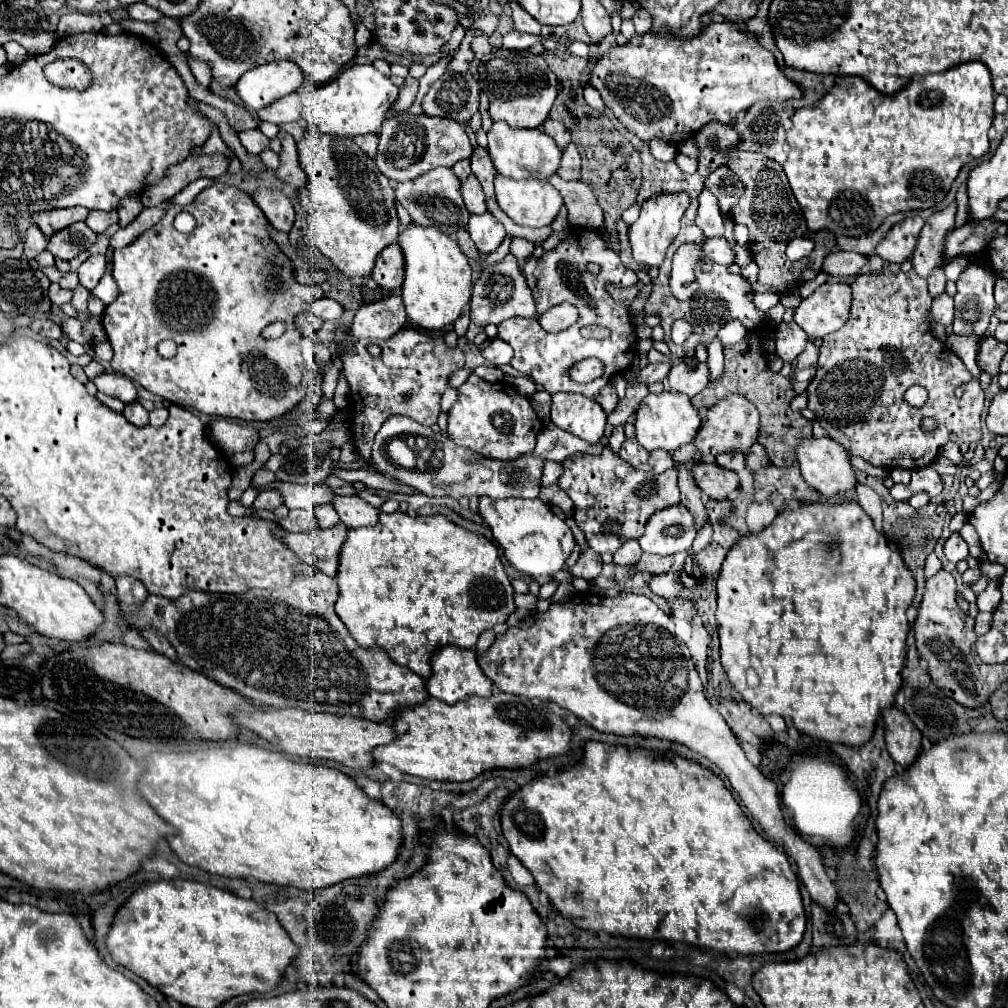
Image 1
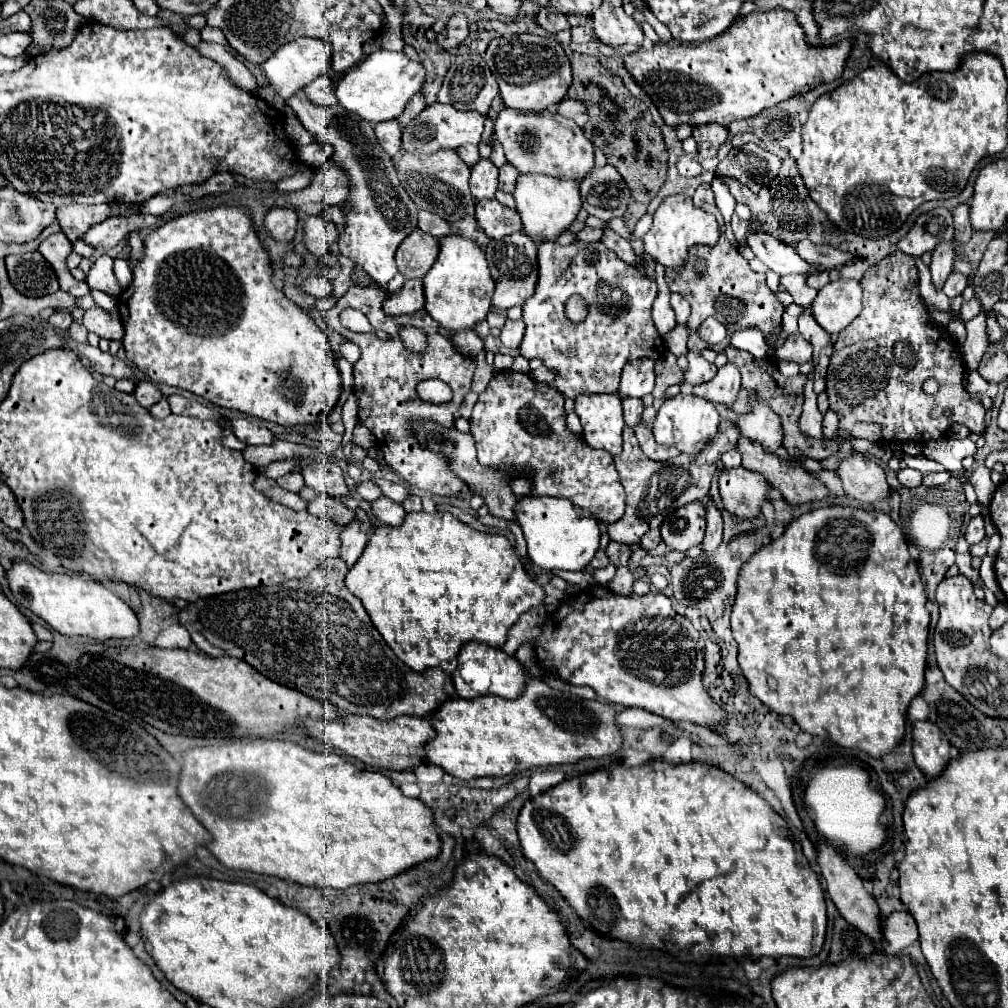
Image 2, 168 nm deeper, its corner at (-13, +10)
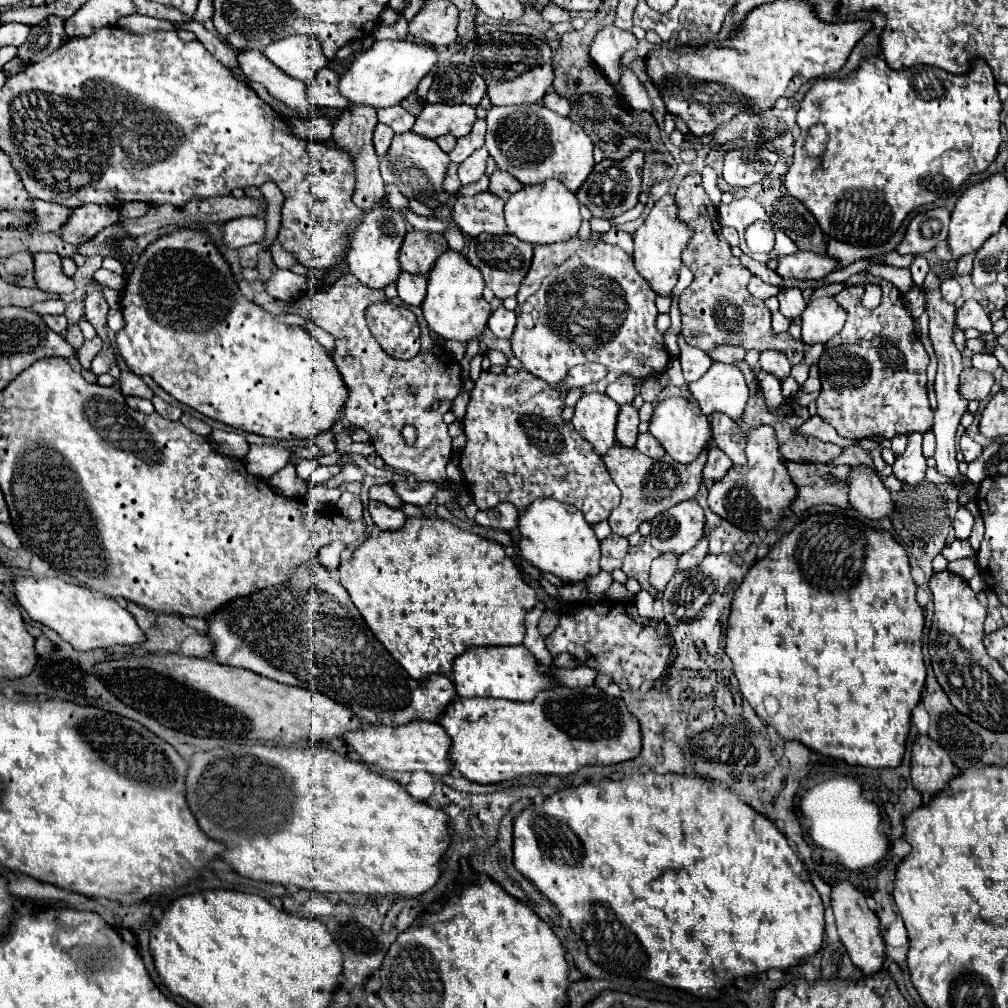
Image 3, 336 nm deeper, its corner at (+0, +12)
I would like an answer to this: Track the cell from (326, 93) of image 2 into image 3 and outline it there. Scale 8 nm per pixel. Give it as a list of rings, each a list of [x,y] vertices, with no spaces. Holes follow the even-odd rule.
[[[323,68],[317,72],[315,80],[307,86],[307,98],[313,106],[327,106],[327,108],[347,108],[345,98],[339,96],[337,92],[337,80],[339,76],[329,70]]]

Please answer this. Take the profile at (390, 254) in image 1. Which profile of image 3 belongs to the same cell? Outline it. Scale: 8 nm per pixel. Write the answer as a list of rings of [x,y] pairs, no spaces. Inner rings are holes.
[[[411,230],[405,234],[401,250],[399,250],[399,264],[401,270],[409,274],[421,274],[425,276],[429,268],[433,266],[433,260],[441,256],[449,246],[443,238],[443,234],[437,232],[417,232]]]

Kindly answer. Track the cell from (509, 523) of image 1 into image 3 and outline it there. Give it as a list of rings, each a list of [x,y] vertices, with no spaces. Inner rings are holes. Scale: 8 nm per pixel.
[[[549,498],[533,500],[533,504],[519,514],[519,536],[521,558],[541,572],[555,574],[563,582],[583,582],[585,576],[599,572],[599,540],[581,512],[571,504],[561,504]]]

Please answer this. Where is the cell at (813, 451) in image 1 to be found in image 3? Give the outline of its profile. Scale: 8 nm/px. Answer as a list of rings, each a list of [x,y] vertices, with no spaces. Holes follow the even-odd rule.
[[[865,464],[853,466],[847,476],[849,504],[865,518],[877,520],[889,516],[895,508],[891,492],[883,486],[877,472]]]

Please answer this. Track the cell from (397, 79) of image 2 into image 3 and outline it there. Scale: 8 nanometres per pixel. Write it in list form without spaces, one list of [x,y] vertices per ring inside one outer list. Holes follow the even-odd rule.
[[[377,40],[365,52],[359,52],[349,70],[339,78],[339,92],[351,104],[373,108],[397,106],[407,98],[421,78],[437,64],[437,52],[431,46],[421,46],[409,40]]]

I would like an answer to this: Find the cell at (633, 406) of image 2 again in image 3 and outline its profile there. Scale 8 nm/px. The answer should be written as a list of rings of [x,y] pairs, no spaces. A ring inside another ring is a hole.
[[[625,404],[619,408],[619,418],[617,418],[617,440],[623,446],[633,446],[633,440],[637,440],[637,424],[639,424],[639,414],[631,404]]]

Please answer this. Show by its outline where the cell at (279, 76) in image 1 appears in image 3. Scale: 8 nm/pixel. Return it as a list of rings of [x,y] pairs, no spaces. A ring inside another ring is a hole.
[[[289,36],[269,44],[263,54],[287,76],[305,84],[311,84],[313,76],[327,64],[317,36]]]

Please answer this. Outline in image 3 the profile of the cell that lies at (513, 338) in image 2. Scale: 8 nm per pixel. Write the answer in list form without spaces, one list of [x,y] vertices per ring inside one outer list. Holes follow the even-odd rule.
[[[499,306],[497,310],[491,312],[487,328],[497,336],[497,338],[511,338],[513,330],[515,330],[515,312],[505,310],[503,306]]]

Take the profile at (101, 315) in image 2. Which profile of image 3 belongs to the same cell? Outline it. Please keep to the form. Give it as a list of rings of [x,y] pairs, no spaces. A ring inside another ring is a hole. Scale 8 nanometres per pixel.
[[[73,324],[69,330],[67,330],[67,336],[65,336],[67,340],[69,340],[69,344],[77,350],[81,344],[83,344],[83,334],[81,334],[81,328],[79,328],[79,324]]]

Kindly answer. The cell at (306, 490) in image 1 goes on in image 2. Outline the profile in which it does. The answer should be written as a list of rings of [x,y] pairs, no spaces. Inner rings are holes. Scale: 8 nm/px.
[[[366,480],[366,482],[356,484],[356,496],[374,502],[374,500],[378,500],[382,496],[382,490],[372,480]]]

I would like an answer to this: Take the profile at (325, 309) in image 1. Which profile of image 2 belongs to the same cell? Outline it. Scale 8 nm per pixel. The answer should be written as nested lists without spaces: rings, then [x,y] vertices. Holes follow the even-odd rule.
[[[322,274],[308,276],[302,284],[298,284],[298,288],[300,288],[300,292],[310,294],[314,298],[326,298],[332,294],[332,282]]]

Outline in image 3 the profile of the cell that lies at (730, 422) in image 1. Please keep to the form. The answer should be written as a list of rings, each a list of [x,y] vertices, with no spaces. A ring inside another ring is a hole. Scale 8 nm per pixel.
[[[757,426],[747,432],[747,464],[731,466],[729,472],[709,488],[709,508],[731,524],[757,532],[759,528],[771,530],[779,524],[783,512],[789,508],[795,496],[795,486],[791,476],[779,456],[779,446],[771,426]],[[735,476],[735,480],[733,480]]]

